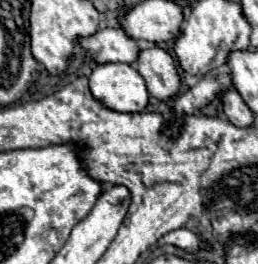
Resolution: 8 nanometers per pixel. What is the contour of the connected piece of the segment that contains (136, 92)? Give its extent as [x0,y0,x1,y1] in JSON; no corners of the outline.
[90,63,148,113]

